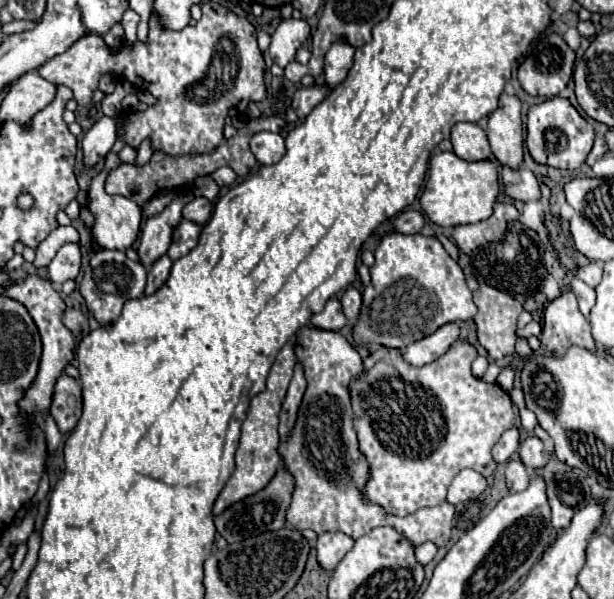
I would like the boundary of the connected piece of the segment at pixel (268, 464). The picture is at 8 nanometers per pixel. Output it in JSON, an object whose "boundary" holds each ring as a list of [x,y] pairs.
{"boundary":[[[286,343],[274,365],[270,367],[270,375],[268,375],[268,387],[264,393],[258,393],[252,397],[250,401],[250,409],[248,409],[248,417],[242,423],[242,437],[240,437],[240,447],[236,451],[236,469],[230,477],[230,481],[226,483],[226,487],[222,489],[222,493],[218,495],[216,503],[214,503],[214,515],[220,515],[226,507],[230,507],[232,503],[254,495],[256,491],[262,491],[270,479],[276,475],[276,469],[280,467],[280,455],[278,455],[278,413],[280,413],[280,405],[282,399],[288,391],[288,383],[292,379],[292,371],[296,365],[296,355],[294,355],[294,347],[292,343]]]}

